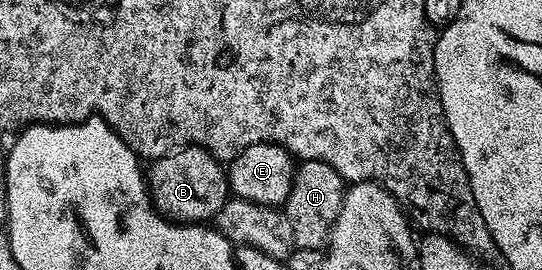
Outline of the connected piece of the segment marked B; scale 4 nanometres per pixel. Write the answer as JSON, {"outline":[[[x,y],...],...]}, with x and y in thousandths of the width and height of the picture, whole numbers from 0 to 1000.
{"outline":[[[338,541],[325,563],[304,570],[280,604],[271,630],[271,685],[277,737],[303,804],[343,830],[378,830],[399,811],[411,756],[426,730],[423,648],[417,619],[384,570],[373,541]]]}

